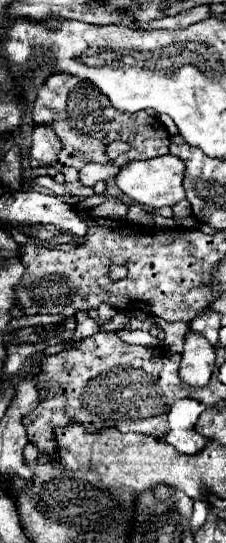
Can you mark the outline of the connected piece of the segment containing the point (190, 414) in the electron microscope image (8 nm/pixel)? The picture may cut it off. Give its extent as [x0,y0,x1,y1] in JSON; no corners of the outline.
[163,400,207,454]

